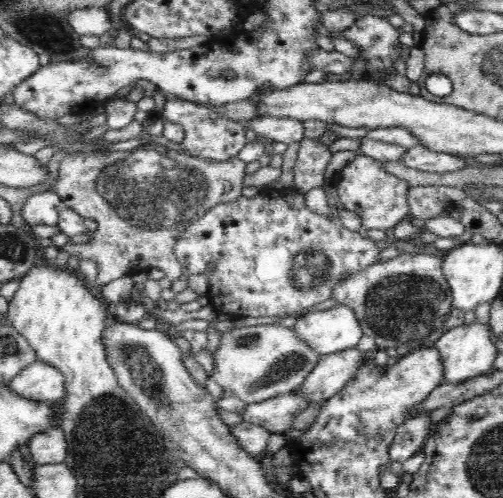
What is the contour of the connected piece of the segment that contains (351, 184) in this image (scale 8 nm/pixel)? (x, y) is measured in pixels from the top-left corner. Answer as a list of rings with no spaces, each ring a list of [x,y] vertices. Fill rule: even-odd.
[[[363,154],[356,156],[340,170],[339,176],[341,180],[334,188],[339,195],[341,206],[357,213],[361,218],[363,232],[375,228],[390,233],[394,226],[410,215],[407,200],[410,184],[385,170],[379,160]]]

